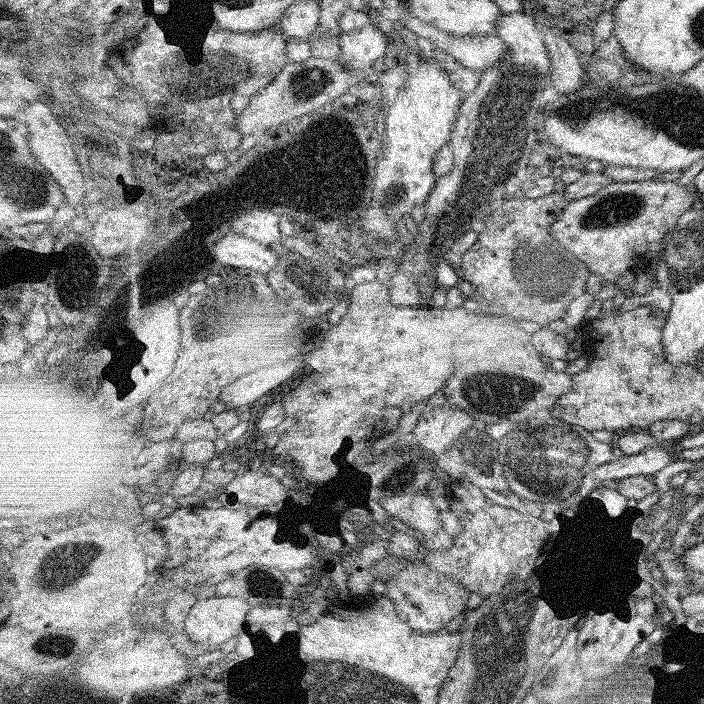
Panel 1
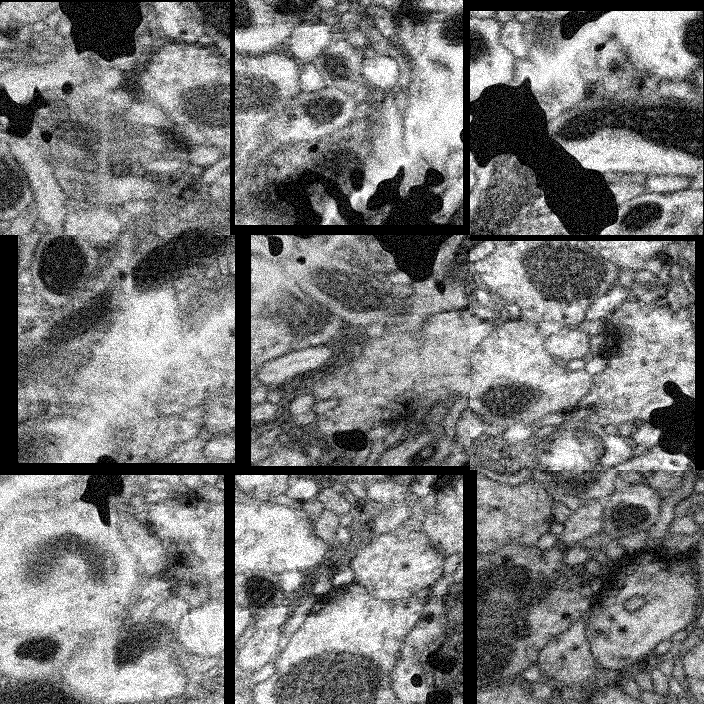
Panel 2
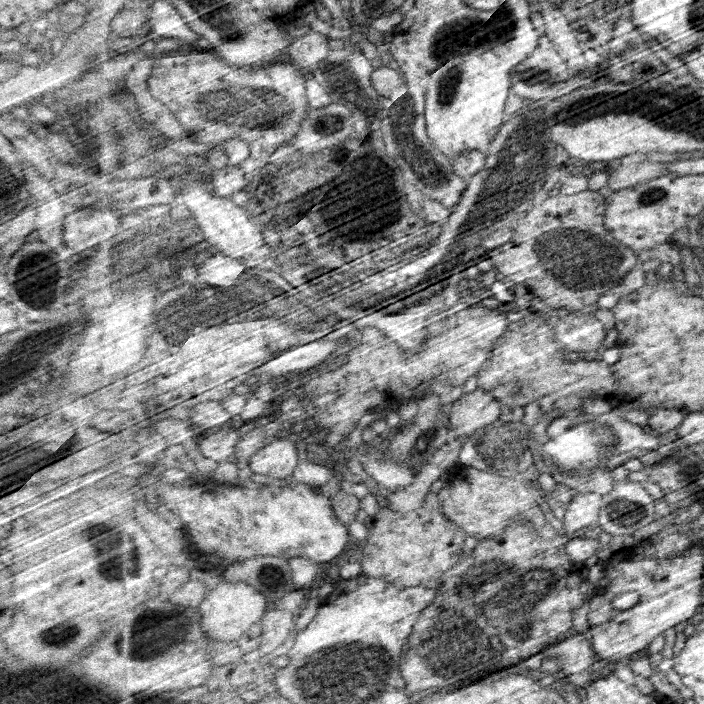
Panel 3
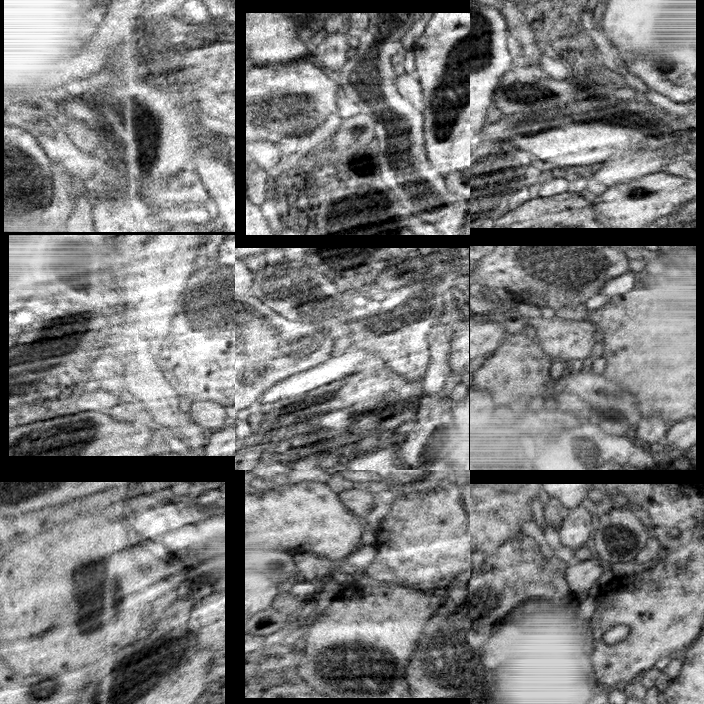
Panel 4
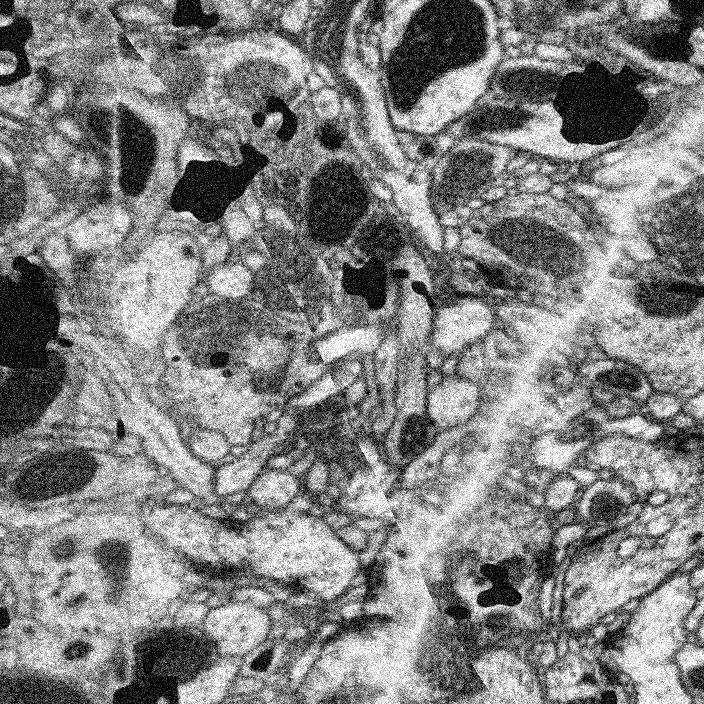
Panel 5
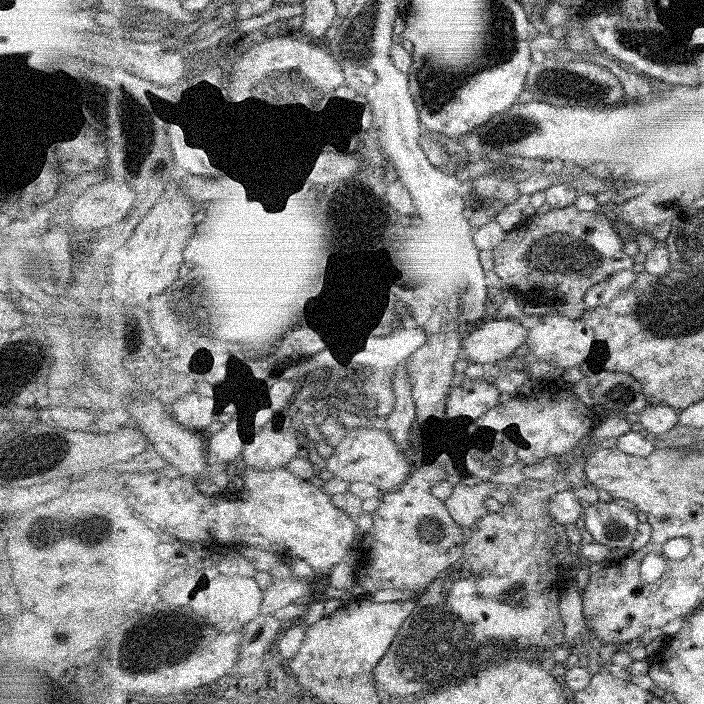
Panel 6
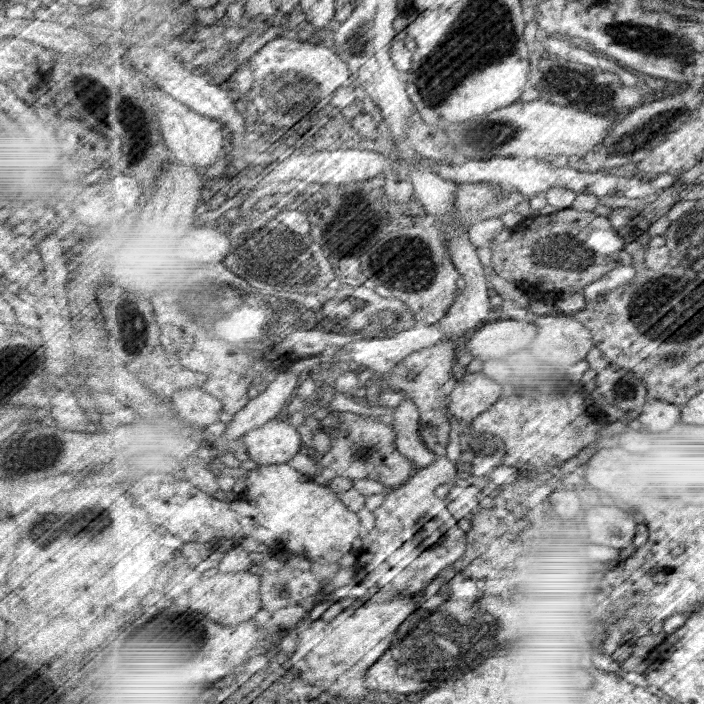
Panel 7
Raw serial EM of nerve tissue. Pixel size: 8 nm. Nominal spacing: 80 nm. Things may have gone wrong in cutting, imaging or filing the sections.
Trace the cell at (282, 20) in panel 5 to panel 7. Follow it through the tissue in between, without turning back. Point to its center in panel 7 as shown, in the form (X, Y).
(318, 0)

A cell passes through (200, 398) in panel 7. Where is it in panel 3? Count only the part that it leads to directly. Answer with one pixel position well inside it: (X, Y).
(209, 415)

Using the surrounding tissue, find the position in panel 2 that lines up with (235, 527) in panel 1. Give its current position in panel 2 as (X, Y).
(239, 527)

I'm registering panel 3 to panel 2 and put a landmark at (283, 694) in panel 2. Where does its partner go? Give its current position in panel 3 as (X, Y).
(295, 683)

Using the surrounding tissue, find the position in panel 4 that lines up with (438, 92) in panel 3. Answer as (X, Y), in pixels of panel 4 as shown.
(435, 123)

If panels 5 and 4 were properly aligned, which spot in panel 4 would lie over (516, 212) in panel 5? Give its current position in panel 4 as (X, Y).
(538, 216)

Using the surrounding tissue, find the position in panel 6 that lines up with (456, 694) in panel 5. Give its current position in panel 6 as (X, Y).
(441, 688)

